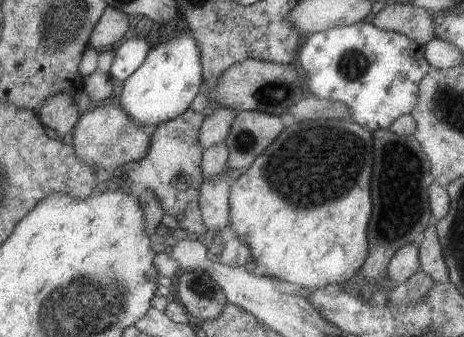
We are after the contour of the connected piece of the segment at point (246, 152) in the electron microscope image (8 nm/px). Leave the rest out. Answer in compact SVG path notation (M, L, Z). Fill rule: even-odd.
M250 110L237 112L231 124L224 141L229 149L228 167L244 171L285 128L280 116Z

